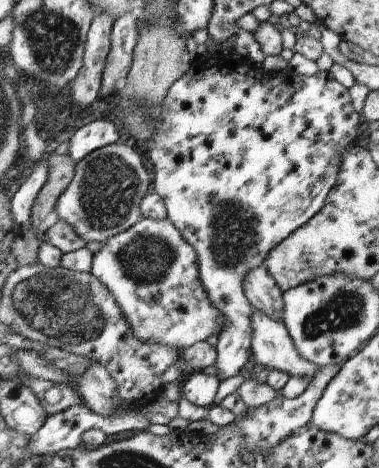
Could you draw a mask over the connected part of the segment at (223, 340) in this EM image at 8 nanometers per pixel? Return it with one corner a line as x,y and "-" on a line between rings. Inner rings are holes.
211,57
203,65
192,65
190,69
179,79
176,80
167,91
163,102
163,113
159,115
155,123
156,135
149,149
152,161
153,171
155,171
155,185
153,189
163,199
168,214
168,219
184,235
184,239
196,249
200,261
200,275
203,279
203,285
208,291
212,303
224,315
226,321
224,327
219,333
219,342
214,348
216,350
216,361
214,366
217,368
217,378
220,382
237,376
242,373
245,364
252,355
252,311
253,307
249,304
248,297
244,295
244,278
250,270
255,267
265,265
268,255
293,231
300,230
305,223
308,223
323,208
325,199
329,191
335,185
337,173
340,167
341,156
351,145
353,137
357,136
357,127
359,127
359,113
351,105
349,91
343,84
338,83
328,73
328,71
318,71
312,77
291,77
289,71
283,73
270,74
269,77
257,79
249,87
239,89
237,81
237,71
233,71
225,77
223,75
223,61
219,57

